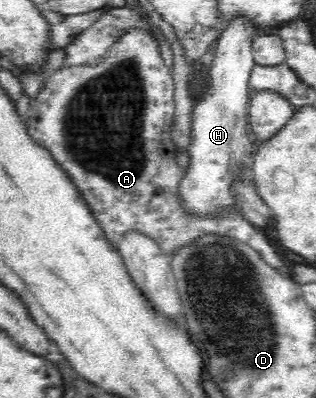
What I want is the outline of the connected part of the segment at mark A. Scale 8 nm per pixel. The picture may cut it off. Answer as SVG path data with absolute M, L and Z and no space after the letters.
M139 26L128 28L105 52L104 60L100 64L70 68L63 66L46 79L38 96L29 101L30 116L26 120L28 132L36 143L52 153L56 163L67 171L81 192L81 197L92 210L105 238L112 244L116 245L126 236L126 232L140 232L154 239L160 248L172 257L180 247L190 241L218 234L248 244L270 267L288 272L268 238L260 234L259 229L239 212L224 210L216 218L201 218L185 212L178 191L180 180L184 178L184 169L176 163L179 151L170 133L176 108L174 81L170 69L160 56L160 45L148 30Z

